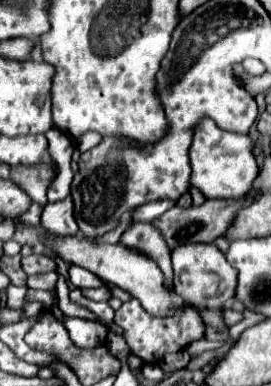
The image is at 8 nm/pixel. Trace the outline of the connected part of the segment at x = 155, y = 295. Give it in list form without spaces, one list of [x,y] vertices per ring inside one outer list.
[[[74,236],[74,238],[54,238],[48,246],[52,250],[56,250],[66,262],[82,266],[82,268],[94,272],[96,276],[100,276],[102,282],[112,282],[112,284],[120,286],[122,290],[130,292],[134,298],[140,300],[140,304],[150,314],[166,316],[166,314],[172,312],[172,308],[186,306],[178,298],[178,294],[174,294],[174,292],[164,288],[164,282],[162,282],[164,276],[160,274],[160,268],[156,266],[156,262],[152,262],[150,258],[146,258],[140,252],[136,254],[136,250],[130,250],[130,248],[126,248],[122,244],[94,244],[92,240],[80,238],[80,236]]]

